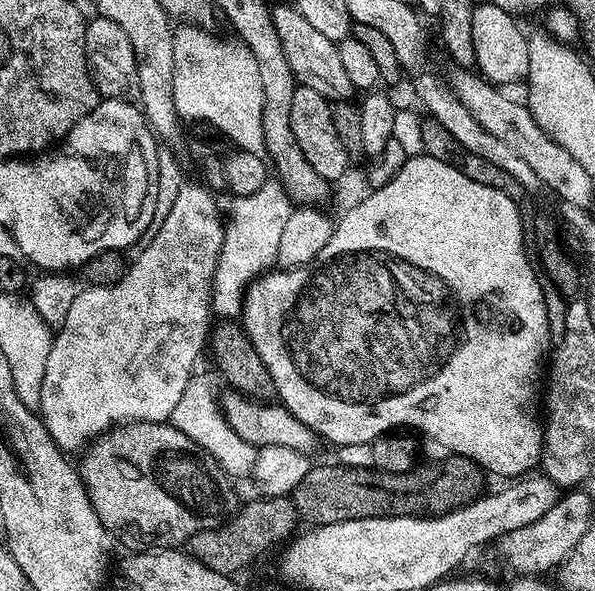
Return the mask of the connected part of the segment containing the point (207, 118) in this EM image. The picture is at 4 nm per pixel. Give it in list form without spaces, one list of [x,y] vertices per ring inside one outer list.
[[[181,25],[173,32],[173,96],[178,116],[190,115],[193,119],[202,119],[215,130],[225,131],[226,137],[240,150],[264,156],[265,98],[259,65],[247,47],[238,42],[216,39],[205,31],[208,30],[197,25]]]

